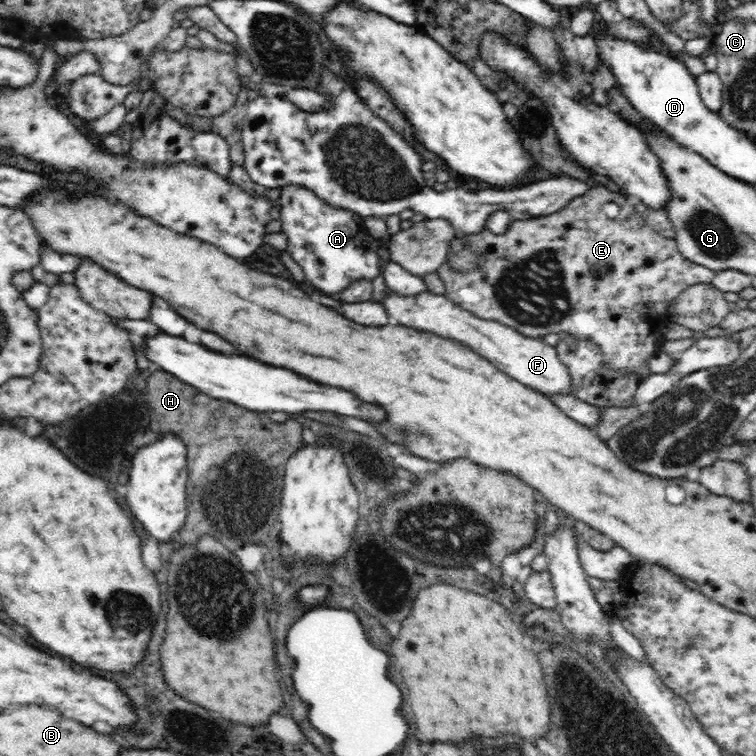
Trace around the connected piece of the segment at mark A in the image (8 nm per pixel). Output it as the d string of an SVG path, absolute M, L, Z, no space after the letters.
M295 184L282 186L275 206L280 209L278 223L282 227L282 232L288 235L286 251L304 271L305 280L314 284L316 288L320 288L322 292L328 292L328 294L339 293L355 280L368 279L372 281L376 276L383 275L384 265L378 262L378 256L376 256L379 240L368 234L368 230L363 223L364 218L361 216L347 209L330 207L324 201L320 201L320 198L311 190Z

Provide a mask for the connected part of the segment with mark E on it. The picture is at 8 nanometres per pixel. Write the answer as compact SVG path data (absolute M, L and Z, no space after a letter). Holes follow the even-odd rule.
M596 185L590 190L587 190L584 194L577 196L571 202L568 202L568 206L564 206L564 209L547 214L543 217L534 217L524 220L516 220L509 225L506 232L503 234L494 234L488 227L484 228L474 234L462 234L460 235L465 246L469 246L472 250L475 250L479 254L479 267L470 269L469 271L456 271L448 261L444 261L437 273L442 279L445 286L445 297L451 299L457 305L460 305L464 310L468 310L472 314L475 314L478 318L484 320L498 321L514 330L517 330L520 334L530 338L543 338L546 334L553 332L554 334L564 331L574 335L577 339L589 339L593 343L596 343L603 354L606 369L614 373L616 377L625 378L626 374L633 374L638 382L648 378L650 376L650 368L646 365L646 360L652 358L652 356L659 351L664 341L664 335L666 334L666 327L671 322L670 316L668 316L668 306L672 304L672 300L679 294L682 294L683 290L686 290L689 286L698 283L710 283L714 278L716 272L710 270L707 266L696 264L689 261L680 251L678 245L673 238L663 237L659 232L656 232L639 214L634 206L629 204L629 199L624 194L612 192L604 185ZM613 202L620 207L620 211L615 218L608 218L606 214L602 212L602 206L604 204Z

